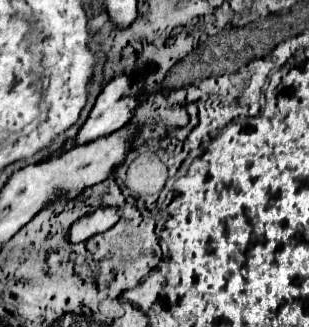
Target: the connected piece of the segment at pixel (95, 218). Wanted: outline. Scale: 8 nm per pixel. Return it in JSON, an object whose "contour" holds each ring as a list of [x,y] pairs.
{"contour":[[[97,208],[89,216],[85,216],[73,224],[73,228],[69,232],[69,240],[71,242],[83,242],[83,240],[87,240],[99,232],[109,230],[117,220],[119,220],[117,208]]]}

